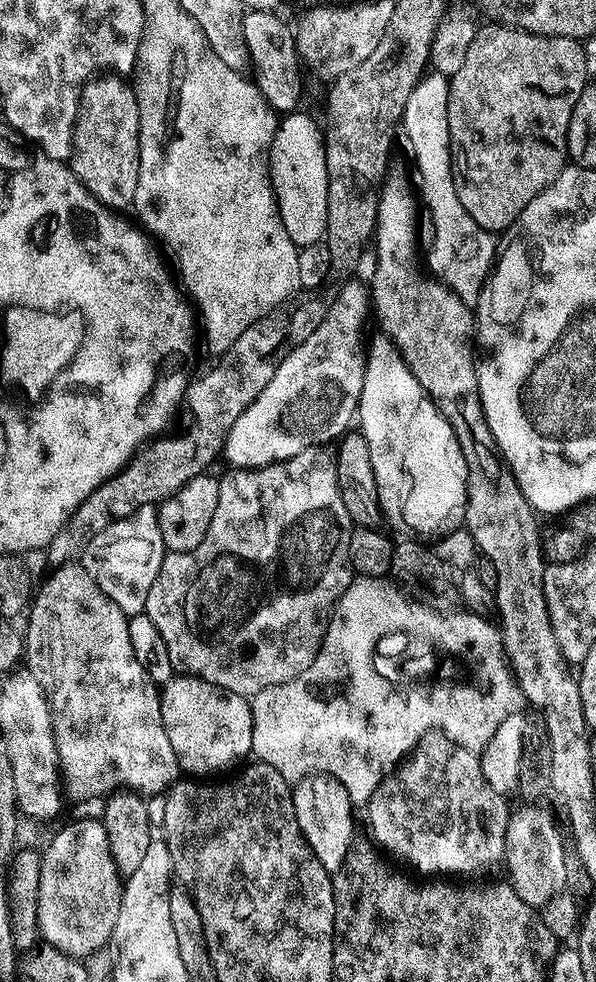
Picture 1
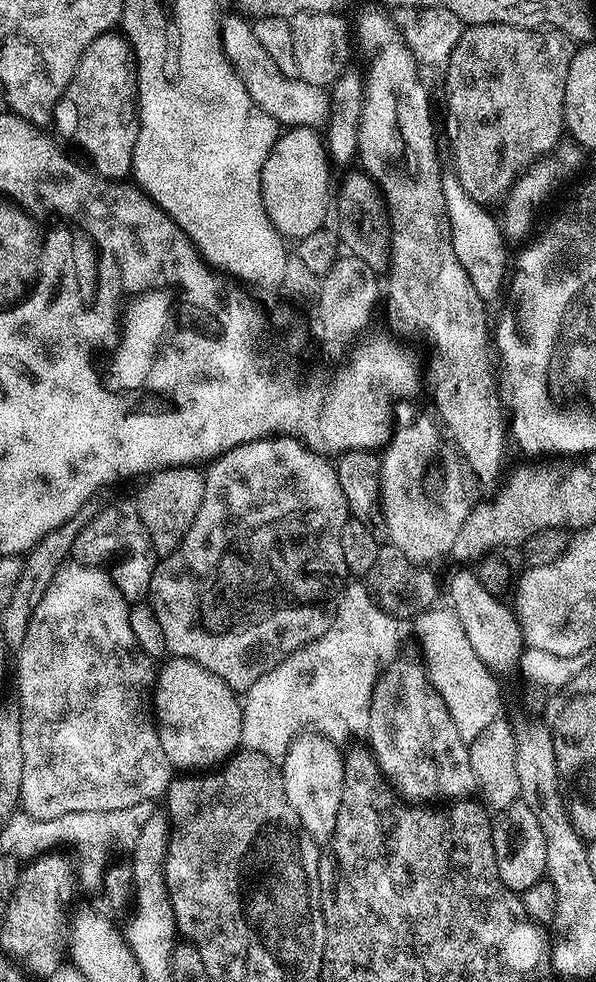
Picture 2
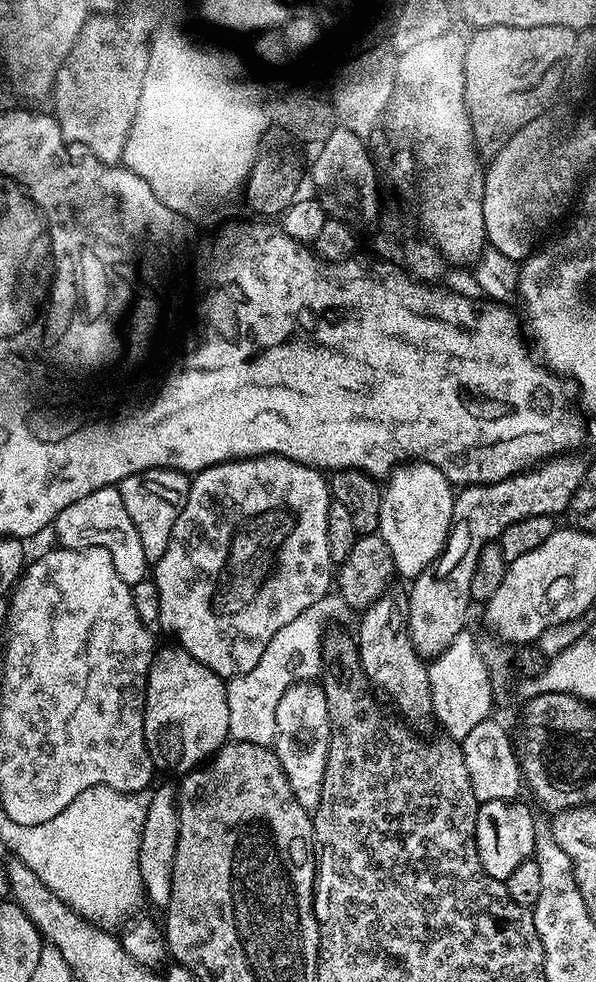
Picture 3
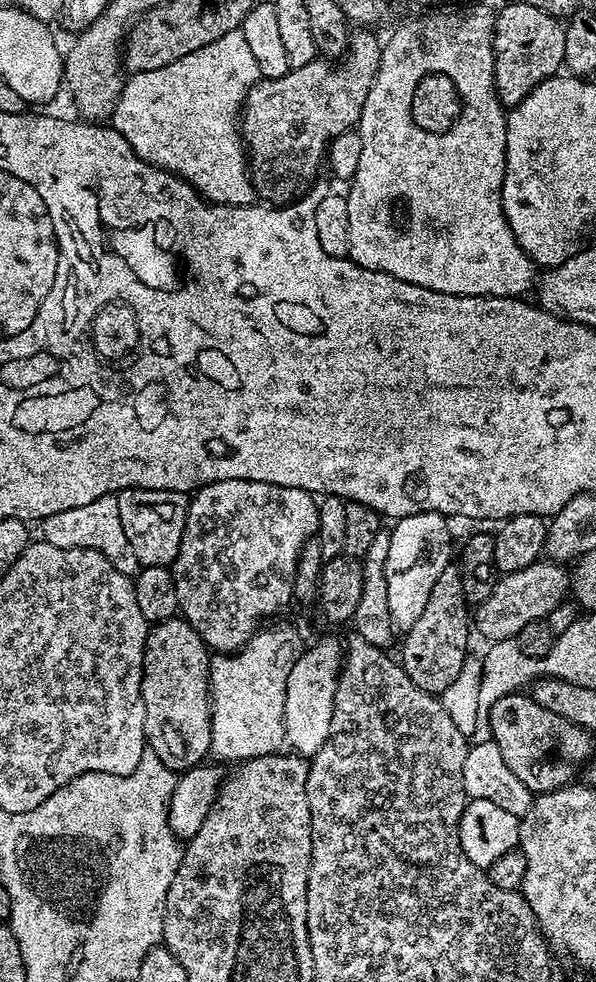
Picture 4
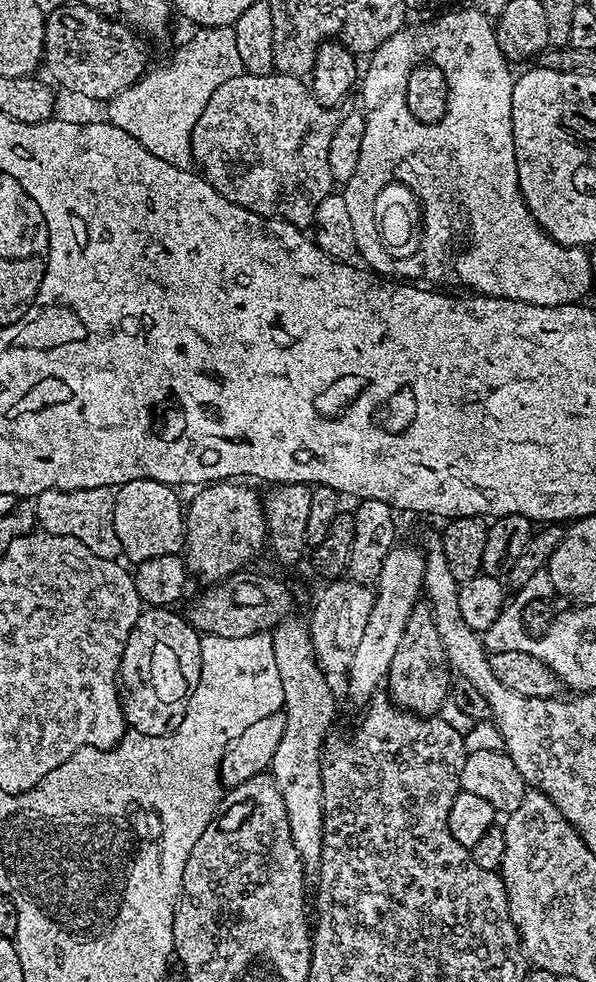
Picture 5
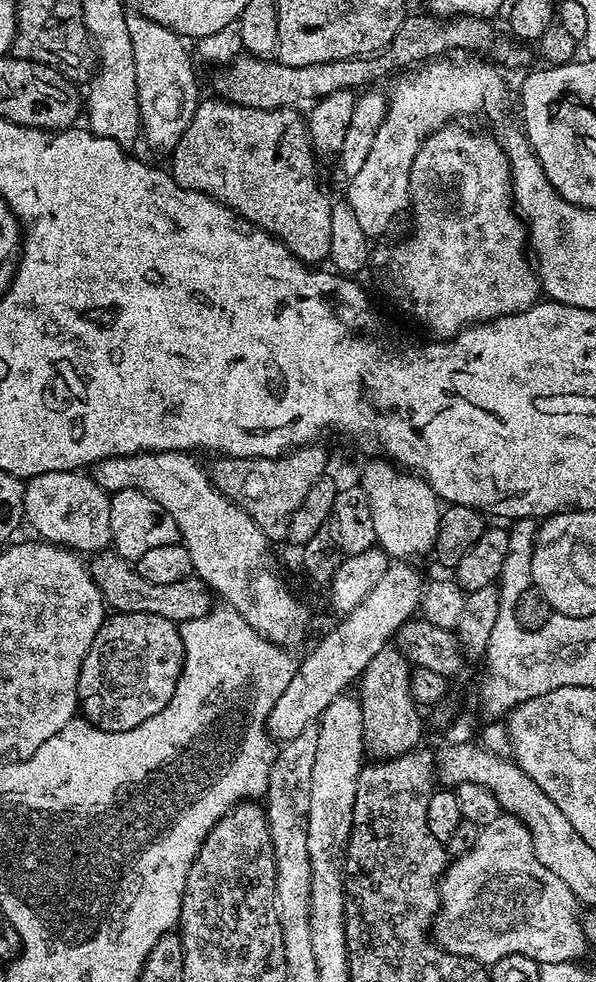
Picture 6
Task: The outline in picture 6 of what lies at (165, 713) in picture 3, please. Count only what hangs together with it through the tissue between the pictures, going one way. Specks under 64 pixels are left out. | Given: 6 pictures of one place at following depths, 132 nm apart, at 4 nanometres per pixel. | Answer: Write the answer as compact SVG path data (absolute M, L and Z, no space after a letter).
M116 612L109 615L105 619L104 624L100 627L100 633L94 638L92 648L88 652L88 656L84 659L84 665L80 671L80 679L85 685L96 684L100 680L100 693L97 696L83 697L82 708L86 713L88 723L95 724L97 728L106 730L107 732L125 732L126 730L134 730L134 726L142 726L142 722L146 722L146 718L154 718L154 714L161 712L170 702L170 698L176 689L176 683L180 681L180 671L184 668L184 643L180 637L180 630L177 621L167 620L158 614L138 614L137 612Z

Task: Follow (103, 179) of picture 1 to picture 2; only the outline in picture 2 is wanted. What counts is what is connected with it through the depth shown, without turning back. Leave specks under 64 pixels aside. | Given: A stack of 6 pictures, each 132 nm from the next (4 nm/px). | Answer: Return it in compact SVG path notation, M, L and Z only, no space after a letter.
M119 31L104 32L82 54L70 86L54 109L56 128L73 140L90 159L95 171L109 179L131 173L134 146L138 142L138 65L129 37Z

